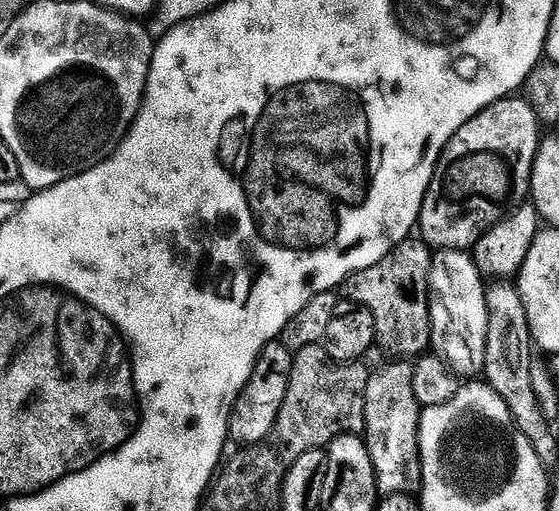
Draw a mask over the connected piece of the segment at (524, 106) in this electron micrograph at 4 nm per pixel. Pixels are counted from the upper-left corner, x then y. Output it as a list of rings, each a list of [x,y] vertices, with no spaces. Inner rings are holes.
[[[510,95],[489,105],[479,115],[475,115],[459,131],[455,131],[452,139],[445,144],[445,149],[441,155],[449,153],[465,153],[467,149],[497,149],[497,151],[507,151],[507,155],[513,155],[513,161],[519,159],[519,173],[517,181],[521,185],[530,185],[533,183],[533,161],[537,157],[537,147],[539,136],[537,137],[537,125],[539,118],[533,105],[521,95]]]

